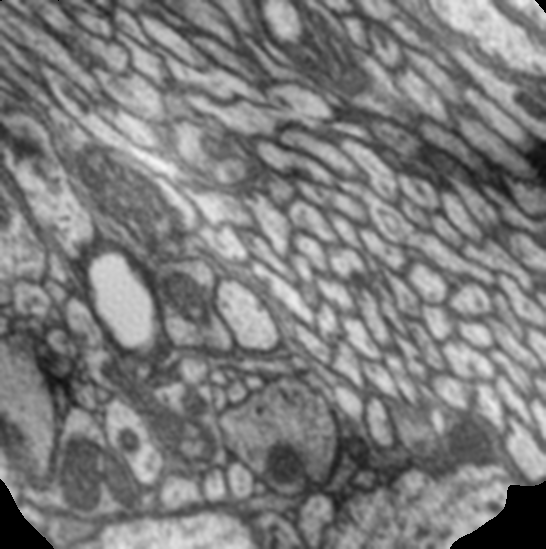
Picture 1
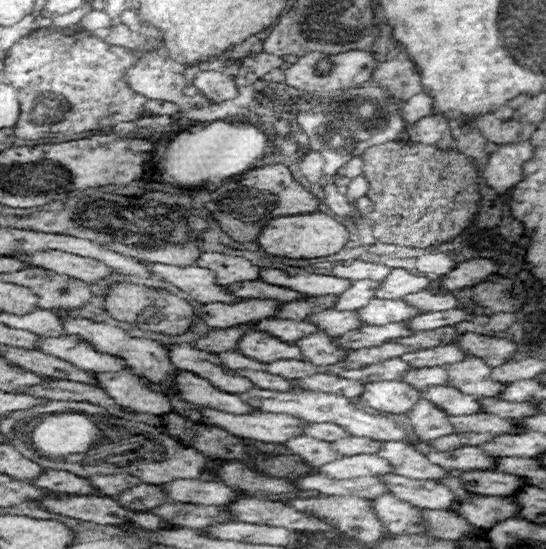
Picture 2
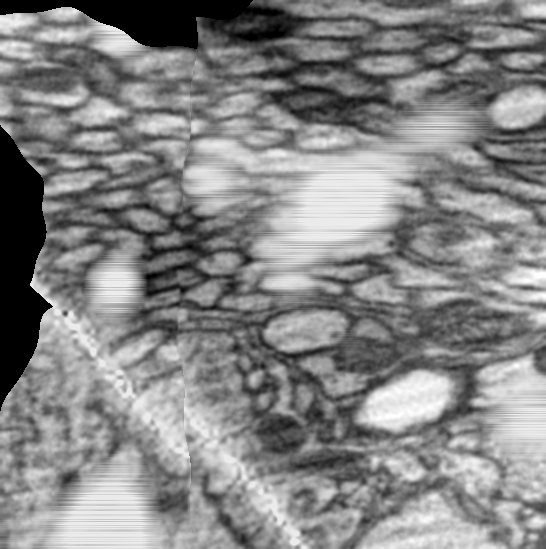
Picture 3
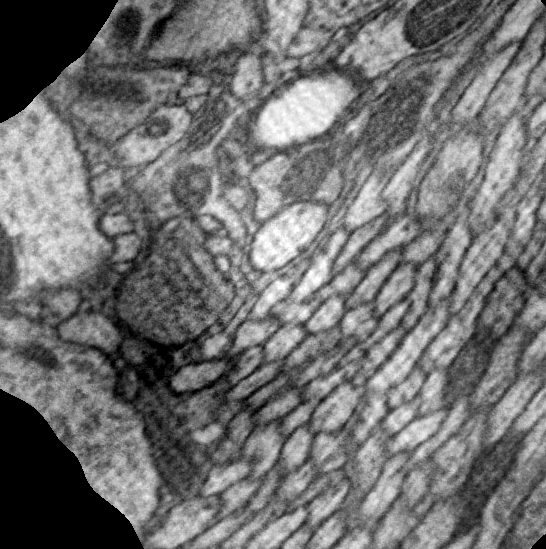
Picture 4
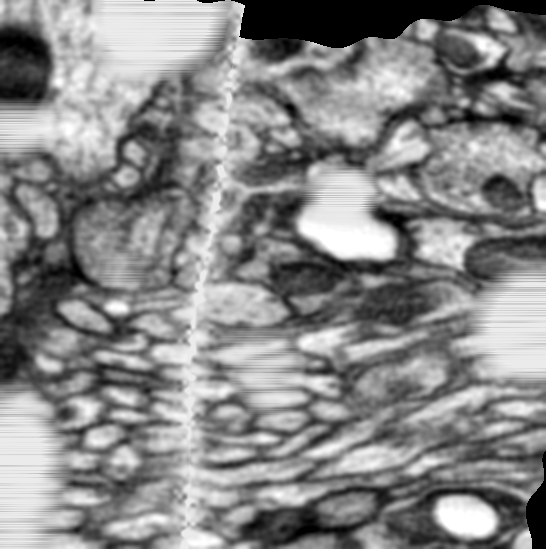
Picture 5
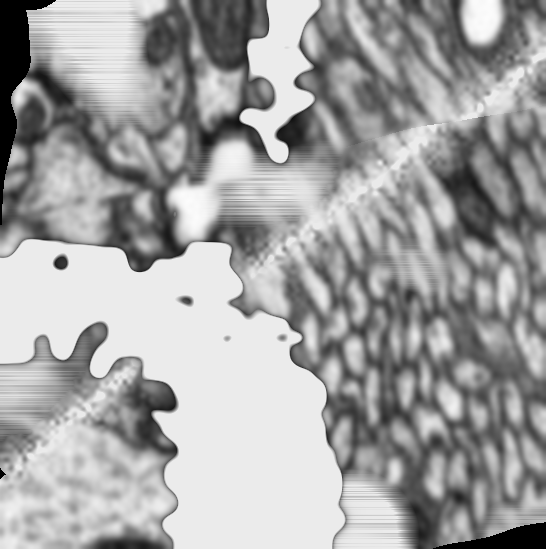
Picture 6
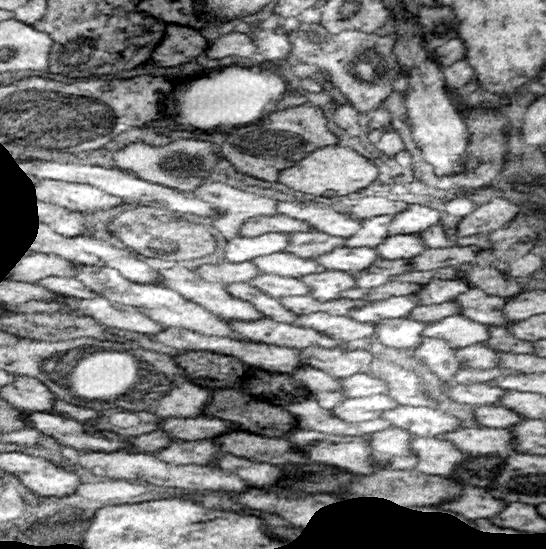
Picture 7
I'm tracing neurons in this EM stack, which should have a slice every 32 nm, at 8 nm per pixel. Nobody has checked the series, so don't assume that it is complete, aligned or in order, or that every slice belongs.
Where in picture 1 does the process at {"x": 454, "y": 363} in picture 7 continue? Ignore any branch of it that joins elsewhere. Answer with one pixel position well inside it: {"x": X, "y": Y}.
{"x": 473, "y": 303}

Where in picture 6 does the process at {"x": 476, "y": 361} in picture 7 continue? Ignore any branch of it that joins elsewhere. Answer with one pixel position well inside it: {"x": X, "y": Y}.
{"x": 478, "y": 414}

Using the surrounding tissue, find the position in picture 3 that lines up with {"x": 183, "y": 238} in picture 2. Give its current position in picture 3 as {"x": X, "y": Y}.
{"x": 423, "y": 314}

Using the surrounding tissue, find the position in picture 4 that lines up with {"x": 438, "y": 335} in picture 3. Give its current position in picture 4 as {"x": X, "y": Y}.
{"x": 368, "y": 133}

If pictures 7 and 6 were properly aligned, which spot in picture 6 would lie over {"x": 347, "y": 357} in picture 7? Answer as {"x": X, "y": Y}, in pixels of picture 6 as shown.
{"x": 452, "y": 278}

